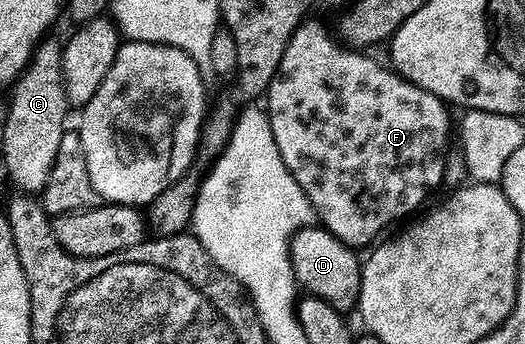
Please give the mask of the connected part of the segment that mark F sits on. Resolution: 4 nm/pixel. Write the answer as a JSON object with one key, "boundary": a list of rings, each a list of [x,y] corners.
{"boundary":[[[313,16],[299,24],[284,48],[284,56],[280,56],[278,74],[272,76],[272,84],[266,89],[264,109],[276,148],[280,148],[280,156],[296,184],[308,196],[317,221],[346,246],[369,247],[393,222],[421,211],[427,205],[426,197],[443,185],[446,145],[450,134],[452,138],[450,114],[441,98],[401,78],[389,65],[381,66],[366,55],[369,53],[343,44],[332,30],[331,34]]]}

